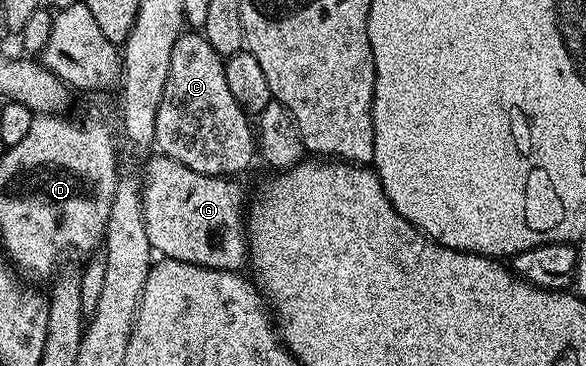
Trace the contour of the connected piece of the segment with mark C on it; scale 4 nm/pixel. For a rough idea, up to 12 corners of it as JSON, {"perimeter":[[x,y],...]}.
{"perimeter":[[200,31],[171,50],[160,155],[208,176],[255,160],[254,125]]}

